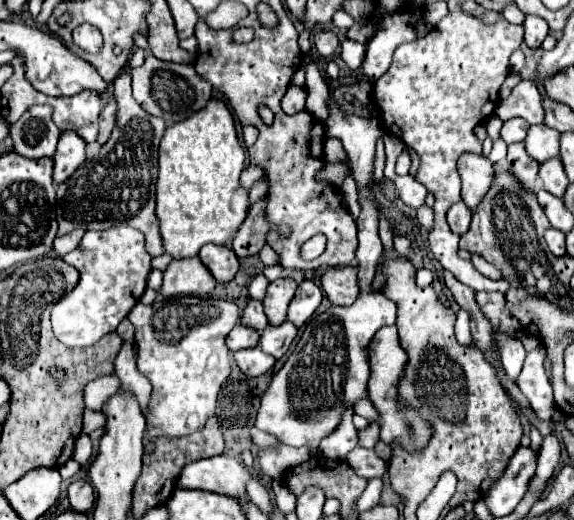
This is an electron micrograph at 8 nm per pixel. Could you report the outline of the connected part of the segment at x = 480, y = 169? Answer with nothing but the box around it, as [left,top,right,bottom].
[458,153,494,209]

